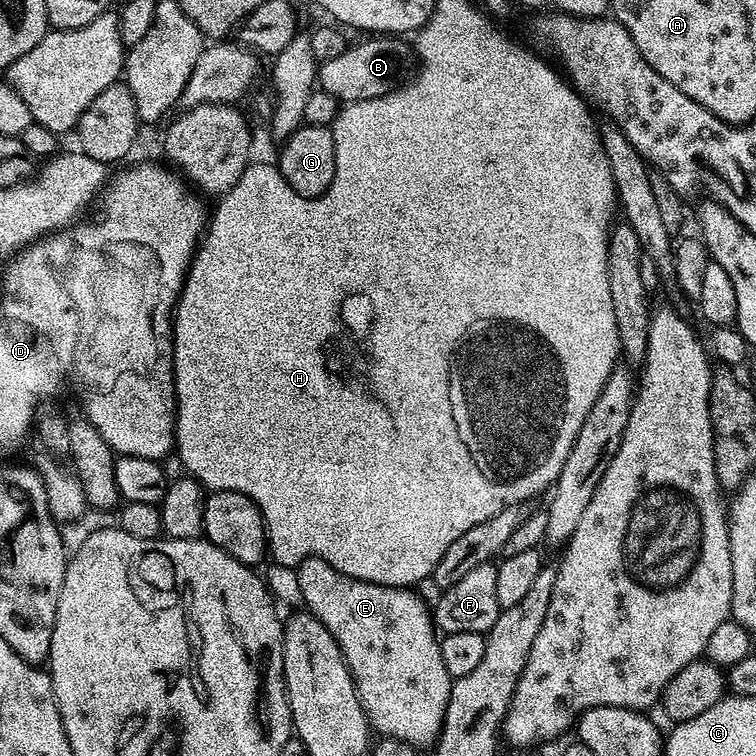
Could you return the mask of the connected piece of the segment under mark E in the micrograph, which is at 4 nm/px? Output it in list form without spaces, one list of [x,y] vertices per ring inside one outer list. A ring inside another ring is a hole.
[[[317,556],[306,558],[301,564],[296,565],[295,569],[298,574],[298,586],[302,586],[303,607],[311,612],[314,618],[318,618],[318,622],[322,622],[322,626],[326,626],[326,630],[330,630],[334,642],[338,642],[338,650],[342,650],[342,658],[350,670],[353,682],[356,683],[356,697],[360,699],[362,710],[368,715],[369,725],[371,725],[381,737],[390,740],[401,740],[409,744],[411,748],[417,750],[423,750],[423,748],[431,749],[440,738],[442,722],[446,714],[446,702],[450,698],[450,690],[452,689],[454,677],[446,670],[446,662],[442,662],[440,640],[438,639],[437,633],[434,631],[432,613],[427,604],[418,597],[417,593],[413,591],[412,588],[391,588],[390,586],[378,586],[370,582],[355,580],[346,574],[342,574],[338,570],[334,570],[334,566],[322,562],[322,558],[318,558]]]

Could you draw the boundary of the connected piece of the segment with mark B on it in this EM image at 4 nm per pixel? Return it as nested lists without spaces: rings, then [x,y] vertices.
[[[376,34],[364,38],[361,44],[349,43],[339,58],[319,65],[318,88],[326,95],[333,96],[344,104],[356,104],[360,100],[369,100],[393,92],[409,79],[414,68],[414,52],[403,44],[403,39],[388,34]]]

